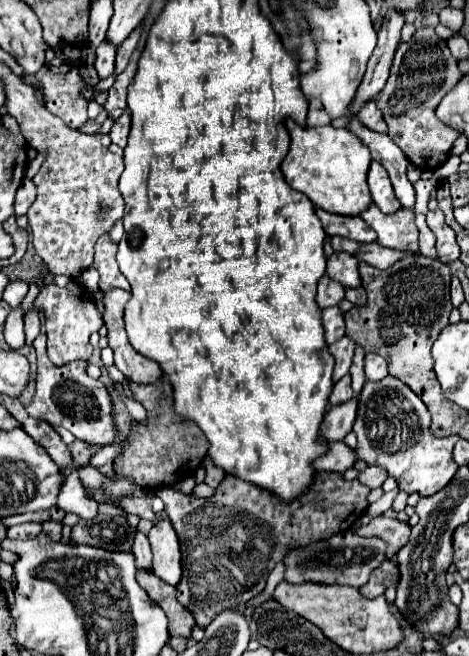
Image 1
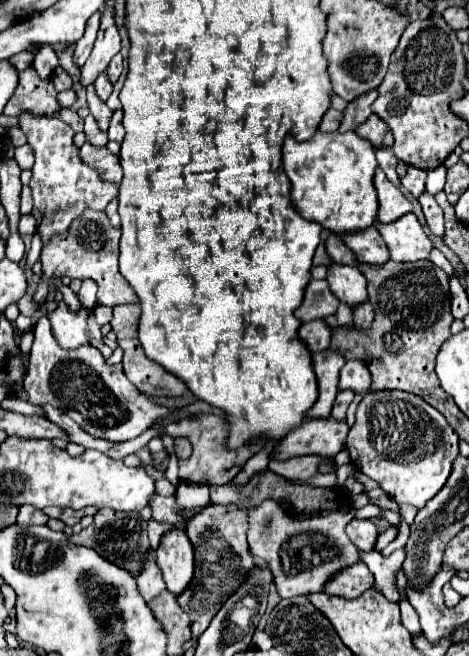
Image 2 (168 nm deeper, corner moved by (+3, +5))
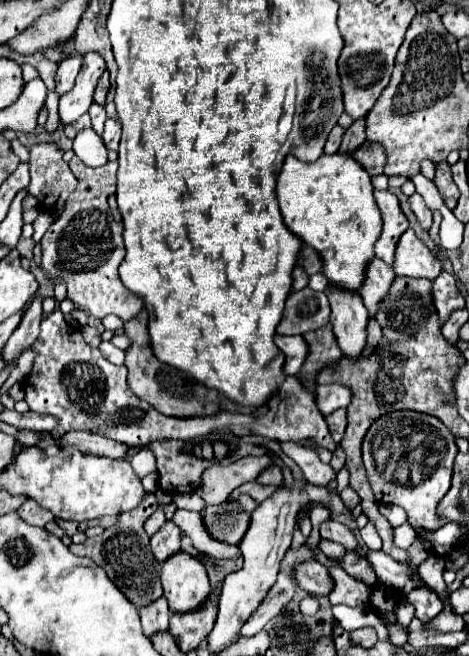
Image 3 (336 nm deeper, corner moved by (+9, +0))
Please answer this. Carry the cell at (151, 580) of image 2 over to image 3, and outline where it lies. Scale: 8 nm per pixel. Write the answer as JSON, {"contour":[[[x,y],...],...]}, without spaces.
{"contour":[[[160,597],[158,601],[154,601],[152,605],[144,607],[140,611],[140,619],[142,619],[142,631],[146,637],[152,637],[156,633],[162,633],[168,629],[168,619],[170,619],[170,609],[164,597]]]}

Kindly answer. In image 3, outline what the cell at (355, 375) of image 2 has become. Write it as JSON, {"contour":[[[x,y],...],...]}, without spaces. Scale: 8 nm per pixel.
{"contour":[[[334,383],[334,385],[318,385],[316,387],[316,407],[324,417],[340,407],[346,407],[350,403],[350,399],[352,399],[352,393],[344,385]]]}

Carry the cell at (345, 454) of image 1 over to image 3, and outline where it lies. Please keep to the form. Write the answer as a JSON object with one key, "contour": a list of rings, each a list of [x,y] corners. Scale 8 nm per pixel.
{"contour":[[[270,465],[270,467],[266,467],[266,469],[258,475],[256,481],[258,481],[260,485],[274,485],[274,487],[280,487],[280,485],[282,485],[282,471],[280,471],[278,467]]]}

